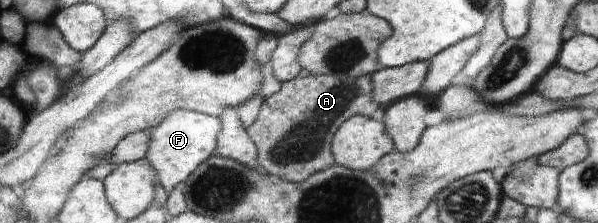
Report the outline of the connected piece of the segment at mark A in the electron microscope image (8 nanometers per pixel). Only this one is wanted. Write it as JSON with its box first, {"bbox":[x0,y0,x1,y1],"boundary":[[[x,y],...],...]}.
{"bbox":[246,74,386,182],"boundary":[[[365,74],[358,78],[332,75],[296,77],[282,82],[281,88],[268,98],[264,98],[255,122],[246,127],[249,137],[257,148],[257,161],[261,168],[275,177],[288,182],[302,182],[321,170],[335,164],[332,144],[336,132],[350,117],[364,115],[377,117],[381,121],[385,117],[386,108],[374,100],[372,74]]]}

